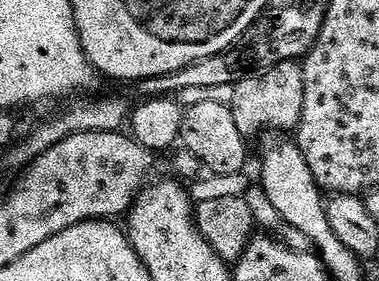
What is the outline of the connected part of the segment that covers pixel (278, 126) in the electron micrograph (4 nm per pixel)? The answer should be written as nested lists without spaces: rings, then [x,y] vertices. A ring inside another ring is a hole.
[[[297,61],[278,63],[262,73],[246,76],[234,84],[234,97],[229,106],[238,132],[251,138],[262,132],[295,129],[305,104],[303,67]]]

